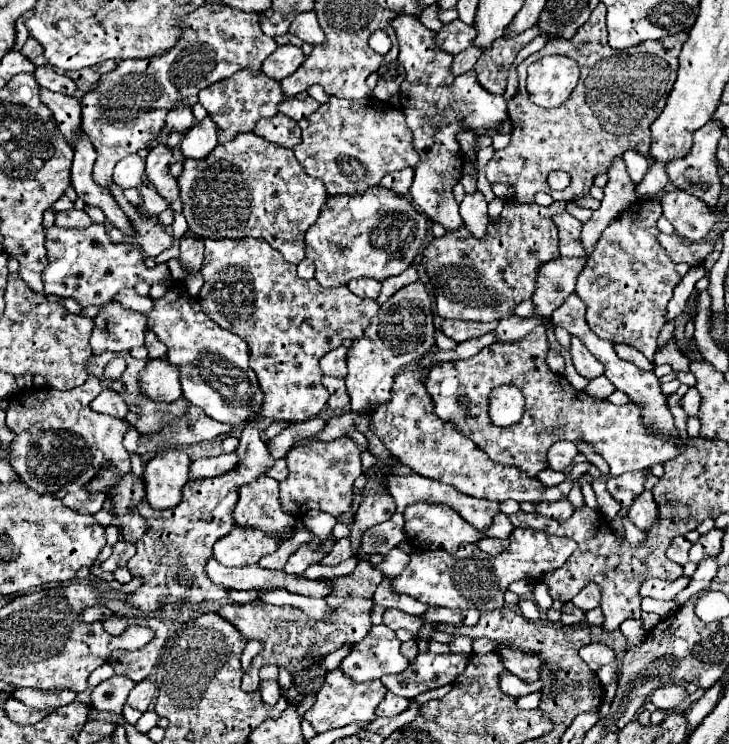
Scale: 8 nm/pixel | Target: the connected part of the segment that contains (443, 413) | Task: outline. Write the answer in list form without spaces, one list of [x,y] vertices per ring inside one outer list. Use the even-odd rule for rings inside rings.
[[[539,325],[519,343],[493,343],[493,347],[483,347],[481,353],[469,359],[437,363],[437,367],[429,369],[425,379],[425,389],[433,399],[435,415],[445,423],[453,423],[495,463],[513,465],[533,477],[537,477],[541,469],[549,467],[547,453],[557,441],[591,445],[595,453],[603,455],[615,477],[627,471],[649,469],[651,465],[667,463],[677,457],[679,447],[675,439],[665,439],[645,431],[637,403],[617,407],[607,399],[595,399],[585,391],[573,389],[563,375],[549,369],[547,351],[549,341],[545,327]],[[501,385],[515,385],[525,397],[525,413],[521,421],[509,427],[489,423],[489,393]],[[457,407],[461,413],[455,413]]]

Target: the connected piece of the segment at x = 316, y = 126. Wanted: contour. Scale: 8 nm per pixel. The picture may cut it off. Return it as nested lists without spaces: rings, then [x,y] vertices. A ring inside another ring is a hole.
[[[335,95],[329,97],[327,103],[321,103],[319,109],[313,115],[309,115],[309,127],[303,131],[303,139],[293,149],[293,153],[311,177],[317,177],[325,183],[329,195],[365,193],[369,187],[379,185],[379,181],[387,173],[401,171],[405,167],[415,167],[419,163],[419,155],[413,147],[413,133],[405,123],[403,111],[375,97],[367,97],[359,101],[337,99]]]

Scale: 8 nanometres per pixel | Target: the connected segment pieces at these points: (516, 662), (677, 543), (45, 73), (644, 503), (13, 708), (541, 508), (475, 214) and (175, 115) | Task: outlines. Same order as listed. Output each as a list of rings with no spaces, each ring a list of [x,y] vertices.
[[[500,645],[497,647],[497,652],[500,654],[506,669],[523,681],[531,683],[540,679],[540,669],[543,661],[536,655],[525,655]]]
[[[689,531],[685,537],[677,537],[673,539],[671,547],[667,549],[667,557],[679,565],[685,565],[689,561],[689,549],[691,545],[699,539],[701,535],[697,531]]]
[[[37,67],[35,79],[41,87],[45,87],[49,91],[59,91],[59,93],[65,93],[65,95],[73,95],[73,91],[75,91],[73,79],[53,71],[51,67]]]
[[[643,491],[631,505],[629,509],[629,519],[635,523],[637,529],[641,531],[649,531],[649,527],[653,527],[653,523],[657,523],[657,503],[653,499],[651,491]]]
[[[9,697],[5,701],[5,711],[9,715],[9,719],[13,719],[15,723],[21,723],[21,725],[31,725],[31,723],[37,723],[41,721],[45,715],[53,713],[55,709],[29,709],[25,703],[21,703],[19,699],[15,697]]]
[[[557,501],[557,503],[537,503],[537,513],[545,515],[549,519],[565,521],[573,515],[573,505],[569,501]]]
[[[475,191],[473,195],[465,195],[465,199],[459,205],[459,213],[463,217],[465,229],[469,229],[475,239],[485,237],[485,229],[489,225],[489,215],[487,215],[487,201],[485,201],[483,193]]]
[[[175,107],[173,111],[169,111],[167,115],[167,123],[165,123],[165,131],[187,131],[189,127],[193,127],[197,121],[193,117],[191,107]]]

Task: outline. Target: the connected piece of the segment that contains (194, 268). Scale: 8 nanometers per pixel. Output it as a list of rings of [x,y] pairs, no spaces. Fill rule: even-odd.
[[[183,237],[181,239],[181,263],[189,273],[199,273],[203,263],[203,241],[199,237]]]

